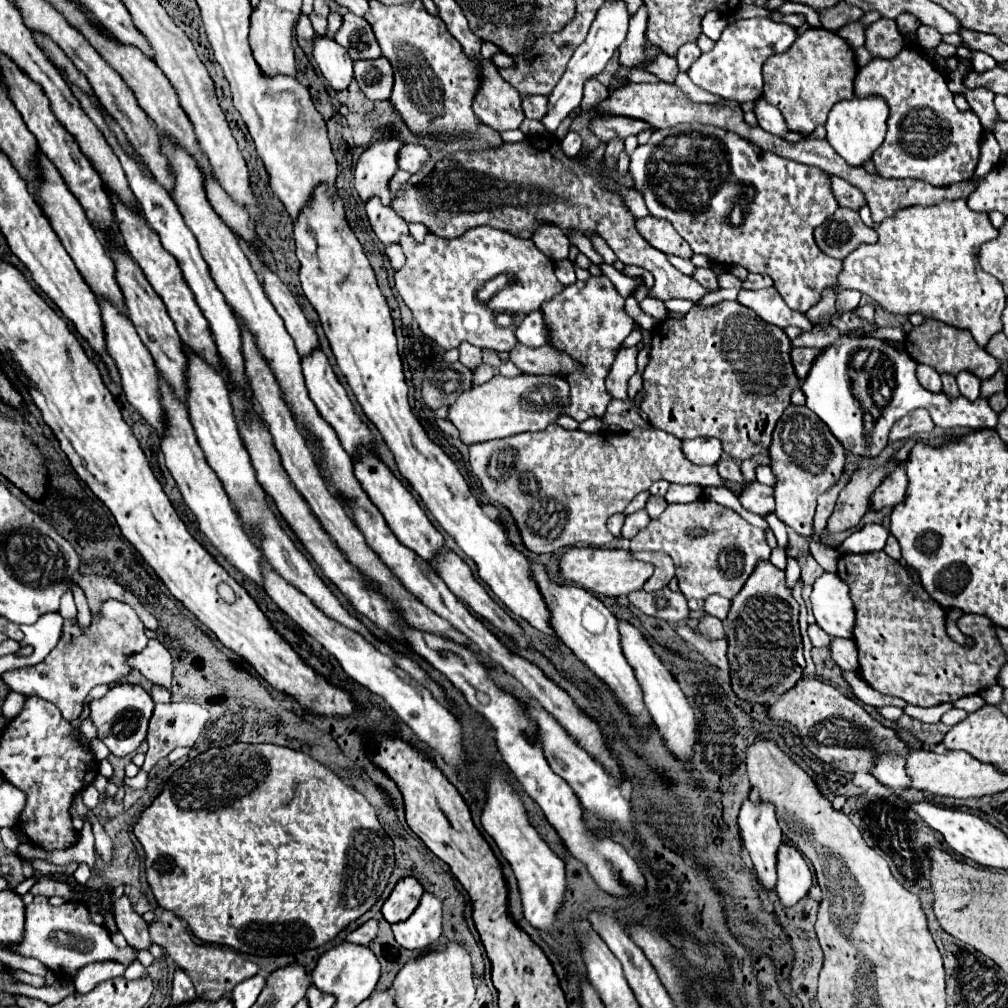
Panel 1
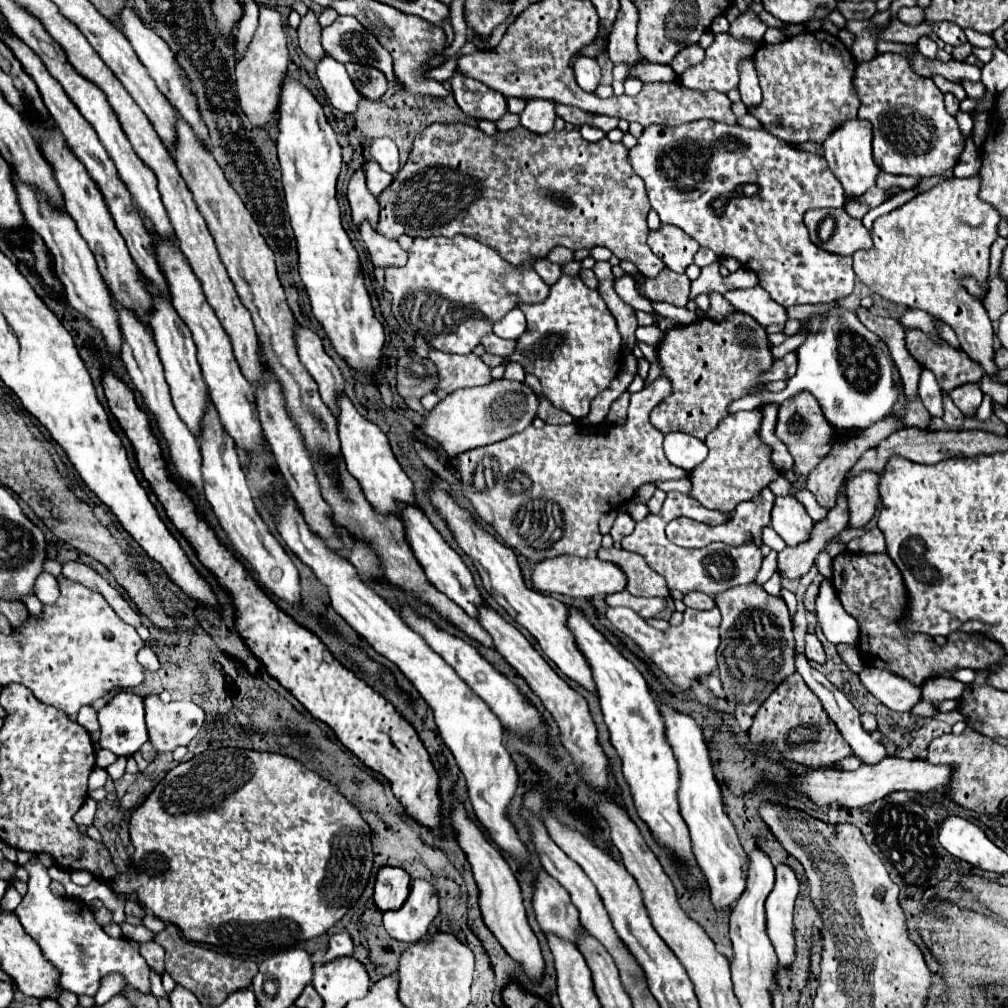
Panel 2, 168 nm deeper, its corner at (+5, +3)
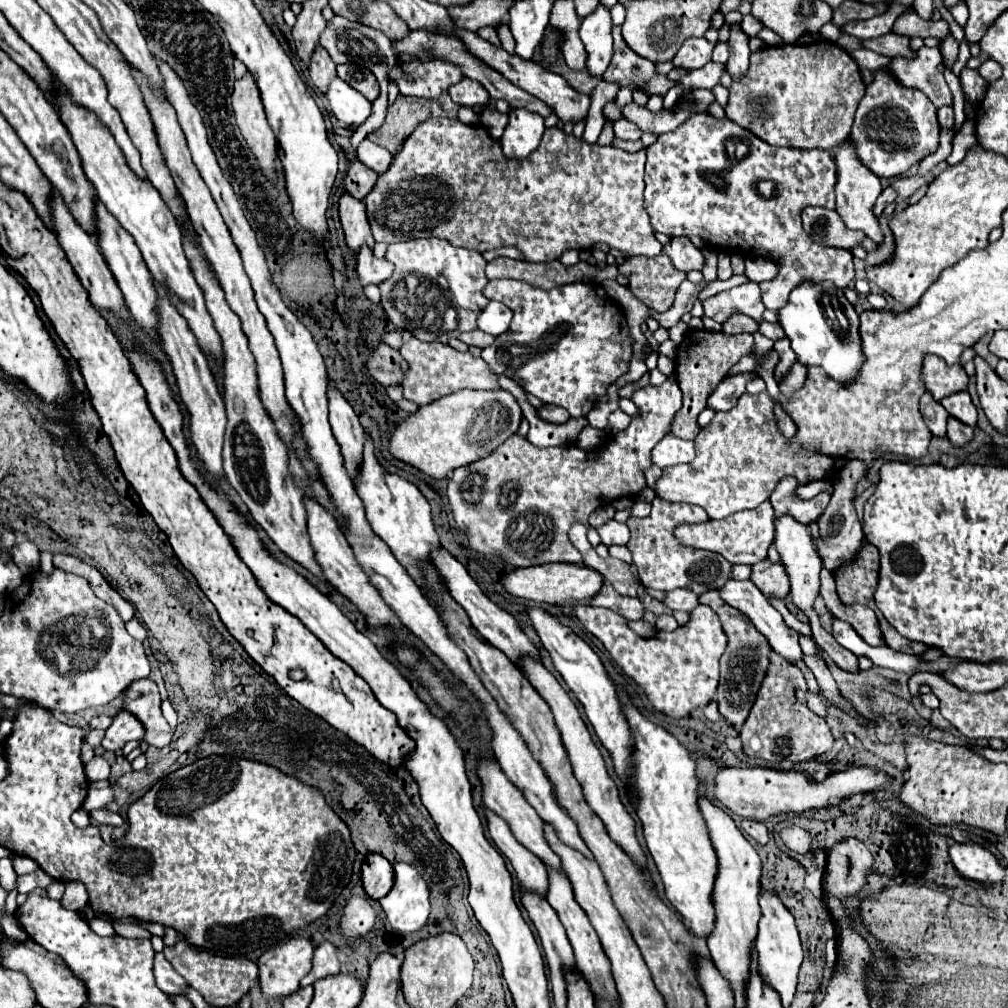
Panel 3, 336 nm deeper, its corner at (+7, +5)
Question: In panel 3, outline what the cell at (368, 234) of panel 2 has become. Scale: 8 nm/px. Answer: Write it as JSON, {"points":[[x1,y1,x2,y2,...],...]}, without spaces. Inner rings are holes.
{"points":[[363,245,361,251,357,253,357,275,361,285,369,285,369,283,381,283,385,279,389,279,393,273,393,263,389,263,385,257,379,259,373,255,373,251]]}

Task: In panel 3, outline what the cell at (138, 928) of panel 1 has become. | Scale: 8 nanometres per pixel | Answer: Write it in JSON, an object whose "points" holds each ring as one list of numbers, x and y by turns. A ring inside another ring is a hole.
{"points":[[155,953,153,973,155,973,157,987,161,991,165,991,167,995,181,995,181,991,185,987,185,979,181,979,181,975,175,973,175,969,169,965,169,961,163,957,163,953]]}

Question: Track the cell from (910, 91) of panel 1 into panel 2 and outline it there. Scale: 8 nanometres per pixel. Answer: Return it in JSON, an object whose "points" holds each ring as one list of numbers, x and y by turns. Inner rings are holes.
{"points":[[883,53,867,63,859,63,853,83,861,99,859,119,873,125,873,159,881,171,921,179,955,167,965,145,959,125,945,111,943,93,937,85,913,73,903,55]]}

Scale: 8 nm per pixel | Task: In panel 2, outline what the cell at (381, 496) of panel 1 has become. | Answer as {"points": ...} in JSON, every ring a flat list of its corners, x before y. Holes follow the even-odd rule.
{"points":[[405,507,403,509,403,525,407,531,407,539,411,543,411,549,419,561,419,565,423,567,425,575,429,577,429,581,441,591,445,593,451,601,455,601,463,611,469,613,469,617,477,619,479,617,479,609,483,605,487,605,479,593,479,589,475,587,473,575,469,571,469,567,463,563,463,559,457,555,455,549,451,549,445,539,439,535,439,531,429,523,429,519,425,517,425,513,417,507]]}

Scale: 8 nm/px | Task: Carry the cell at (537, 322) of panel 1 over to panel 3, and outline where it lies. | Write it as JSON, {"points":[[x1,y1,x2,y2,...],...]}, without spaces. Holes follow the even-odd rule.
{"points":[[491,301,491,303,483,309,483,313,479,315,477,325,479,325,479,329,485,331,485,333,501,335,501,333,509,331,511,319,513,319,513,311,511,311,509,307,505,307,505,305,499,303,499,301]]}

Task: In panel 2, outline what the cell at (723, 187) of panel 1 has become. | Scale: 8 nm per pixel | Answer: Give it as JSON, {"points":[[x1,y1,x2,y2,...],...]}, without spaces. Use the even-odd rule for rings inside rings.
{"points":[[699,119,693,123,685,123,685,125,677,125,677,127,669,127,665,129,663,125,651,125,643,131,643,135,639,137,637,147,631,149,631,165,635,169,635,173,639,177,643,177,645,187,647,187,647,195,651,201,651,209,657,211,661,223,665,225,675,225,679,229,683,229,687,235,691,235,701,247,709,247,715,251,715,255,719,259,725,257,737,257,741,261,743,267,753,269,759,277,759,285,771,295,771,299,775,299,775,303,783,305,783,307,791,307,791,305,799,305,799,303,831,303,837,299,847,297,853,291,855,285,855,273,853,273,853,257,849,255,837,255,837,253,827,253,825,249,819,249,817,245,811,243,807,227,803,225,803,213,809,209,819,209,819,207,843,207,845,197,843,197,843,189,839,185,839,181,835,179,835,175,831,173,827,161,823,161,823,155,815,155,815,153,807,153,797,149,795,145,789,145,785,141,779,141,777,137,769,135,763,129,743,129,739,125,723,125,711,119]]}

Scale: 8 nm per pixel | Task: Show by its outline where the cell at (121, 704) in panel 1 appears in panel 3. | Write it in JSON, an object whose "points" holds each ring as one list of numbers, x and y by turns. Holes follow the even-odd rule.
{"points":[[121,709,121,711,113,717,111,725,107,727,101,745,103,745,107,751,119,751,119,749,123,749,125,743,129,743,129,741,139,741,140,748,143,753,145,753,148,744,143,740,143,737,145,737,145,729,143,729,141,721,137,721,129,711]]}

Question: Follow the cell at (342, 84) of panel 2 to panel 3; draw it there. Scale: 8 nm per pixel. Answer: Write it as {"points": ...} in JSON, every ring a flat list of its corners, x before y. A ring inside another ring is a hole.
{"points":[[335,77,325,93,333,115,345,125,361,125,371,115,371,103,349,83]]}

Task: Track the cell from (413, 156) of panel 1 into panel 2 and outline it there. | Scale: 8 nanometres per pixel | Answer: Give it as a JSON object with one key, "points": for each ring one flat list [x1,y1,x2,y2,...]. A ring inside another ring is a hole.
{"points":[[383,137,383,139,371,141,369,153,371,153,371,159,375,159,381,165,381,169,385,169,387,173,395,175,401,169,399,151,397,151,397,145,391,139]]}

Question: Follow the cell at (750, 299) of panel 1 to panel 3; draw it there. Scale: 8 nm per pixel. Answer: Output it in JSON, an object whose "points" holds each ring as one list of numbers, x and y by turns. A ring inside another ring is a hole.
{"points":[[747,281,739,287,721,291,705,299,703,309,705,315,715,319,717,323,723,323,733,313,745,313,755,321,763,321,763,313,765,313,765,305,761,303,761,295,759,295,759,285,753,281]]}

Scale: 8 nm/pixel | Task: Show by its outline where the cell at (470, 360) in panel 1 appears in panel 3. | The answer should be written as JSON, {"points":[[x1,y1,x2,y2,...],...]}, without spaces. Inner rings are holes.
{"points":[[411,337,401,347,401,355,409,363,409,371,403,383,403,395,405,399,417,405,427,405,459,389,497,389,499,387,497,375,489,369,489,365,481,357,473,357,471,353,459,353,457,349,443,345,439,341,425,343,425,341,419,341,417,337]]}

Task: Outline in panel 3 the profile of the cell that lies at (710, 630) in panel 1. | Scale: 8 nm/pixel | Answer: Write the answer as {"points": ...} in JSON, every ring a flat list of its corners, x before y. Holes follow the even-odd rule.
{"points":[[577,605,575,617,583,621,589,633,603,641,613,661,623,669,625,675,633,677,635,683,643,687,647,699,657,711,663,711,671,717,685,717,695,707,707,705,715,697,719,659,725,651,725,633,721,631,717,613,709,605,699,605,693,609,691,619,675,631,657,633,647,639,629,629,623,615,605,607]]}

